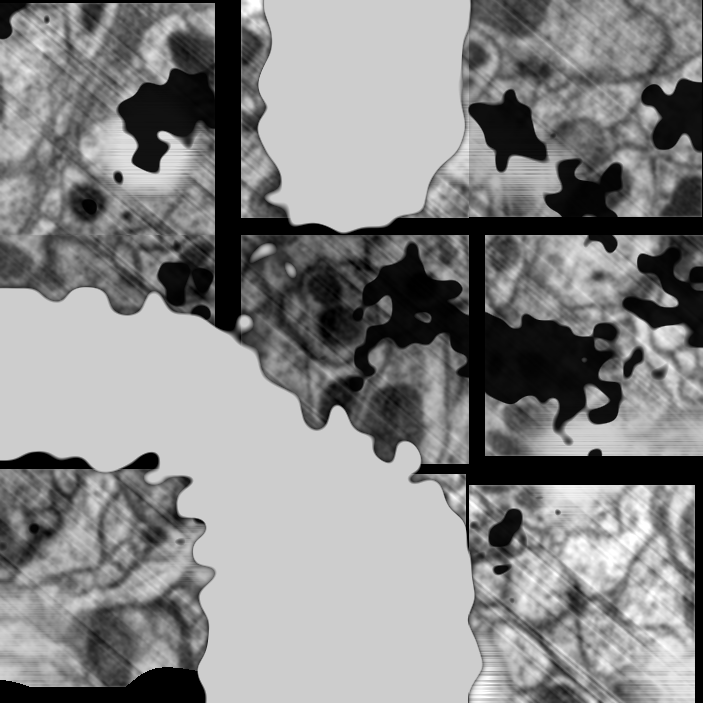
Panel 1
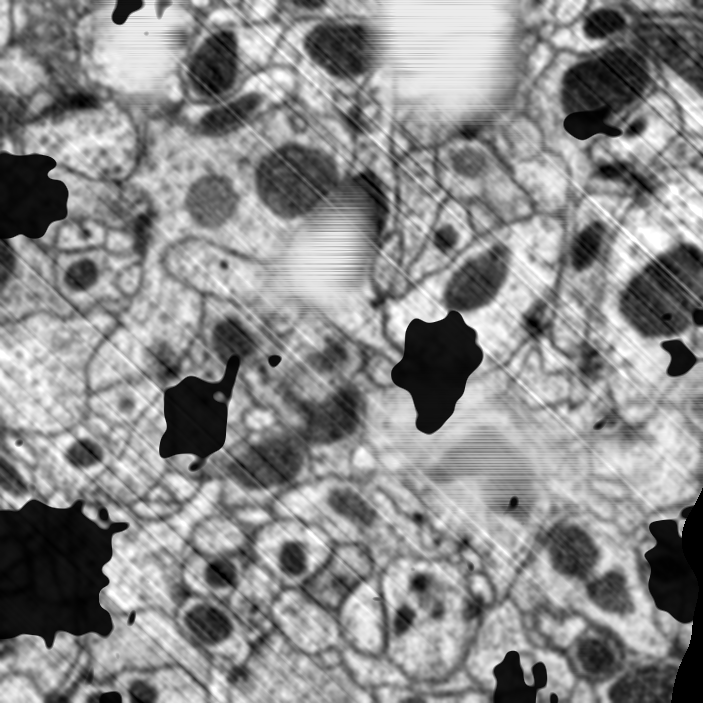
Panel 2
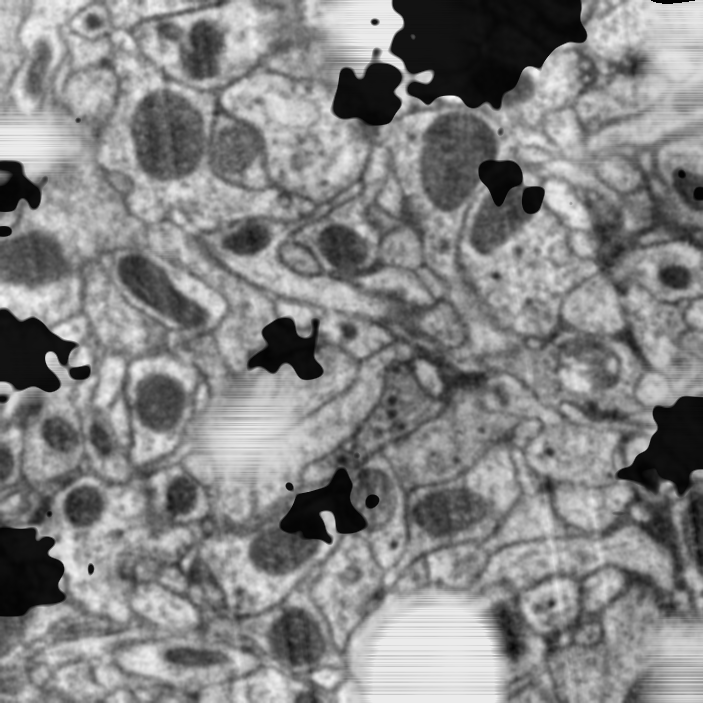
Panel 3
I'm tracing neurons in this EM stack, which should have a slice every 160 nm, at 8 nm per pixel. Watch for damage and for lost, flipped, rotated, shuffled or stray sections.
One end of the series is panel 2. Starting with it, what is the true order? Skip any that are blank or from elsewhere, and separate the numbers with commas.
2, 1, 3

